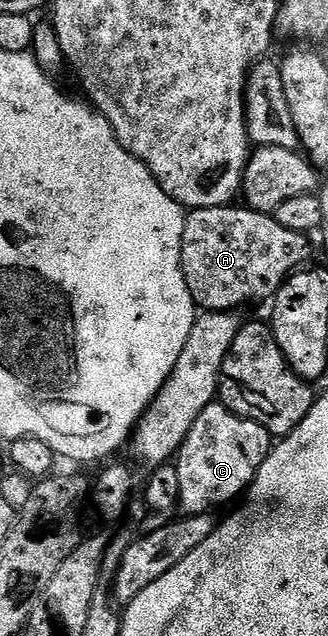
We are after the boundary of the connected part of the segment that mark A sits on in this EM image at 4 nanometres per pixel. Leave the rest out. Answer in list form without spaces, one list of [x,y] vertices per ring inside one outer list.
[[[233,204],[217,205],[211,209],[192,209],[187,212],[182,236],[182,270],[190,282],[195,306],[211,313],[241,310],[241,305],[253,301],[269,302],[292,274],[307,264],[310,257],[310,237],[300,231],[282,226],[274,215],[258,213],[249,207],[234,209]]]

